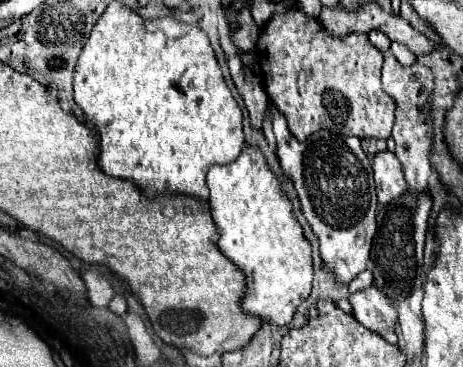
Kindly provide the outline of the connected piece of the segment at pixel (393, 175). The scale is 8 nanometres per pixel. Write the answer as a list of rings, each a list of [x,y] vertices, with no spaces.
[[[384,150],[374,156],[374,180],[376,180],[376,192],[378,200],[382,204],[388,204],[390,200],[396,200],[406,192],[406,180],[404,180],[404,170],[400,160],[396,158],[394,152]]]

